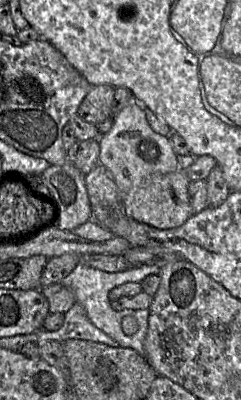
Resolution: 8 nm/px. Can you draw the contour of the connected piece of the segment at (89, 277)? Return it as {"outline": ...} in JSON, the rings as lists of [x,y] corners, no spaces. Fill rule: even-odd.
{"outline":[[[79,262],[74,270],[67,277],[65,277],[60,284],[73,291],[76,297],[76,303],[79,303],[84,307],[89,320],[97,328],[115,340],[120,347],[132,348],[140,355],[144,356],[144,340],[148,330],[148,317],[150,313],[149,308],[141,310],[125,309],[116,311],[111,306],[109,292],[113,288],[127,282],[141,283],[144,278],[150,274],[159,275],[160,268],[157,266],[140,266],[129,268],[122,272],[109,273],[86,266],[84,263]],[[126,316],[132,316],[137,320],[138,330],[133,335],[126,335],[122,330],[121,323],[123,318]]]}

